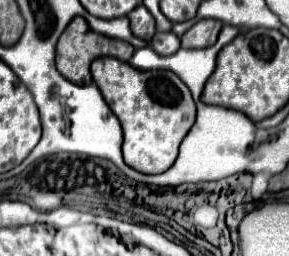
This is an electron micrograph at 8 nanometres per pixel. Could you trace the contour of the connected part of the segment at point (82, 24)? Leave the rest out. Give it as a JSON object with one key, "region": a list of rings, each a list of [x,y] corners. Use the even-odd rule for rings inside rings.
{"region":[[[76,16],[68,26],[66,30],[62,32],[60,40],[58,40],[58,50],[56,50],[56,68],[58,72],[74,82],[74,84],[92,84],[92,78],[90,78],[90,64],[92,60],[96,58],[102,58],[102,56],[112,56],[112,58],[118,58],[122,62],[128,62],[132,58],[132,52],[134,48],[124,42],[124,40],[114,40],[114,38],[108,38],[108,36],[102,36],[102,34],[96,34],[88,28],[88,22],[80,16]]]}

